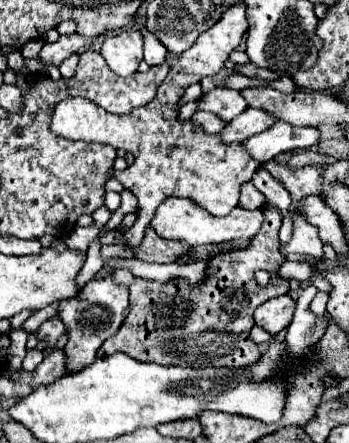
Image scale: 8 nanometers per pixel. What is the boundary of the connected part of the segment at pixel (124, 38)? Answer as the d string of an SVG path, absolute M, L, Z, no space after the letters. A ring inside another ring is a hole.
M118 30L106 36L100 54L114 74L130 76L142 62L142 34L134 30Z

